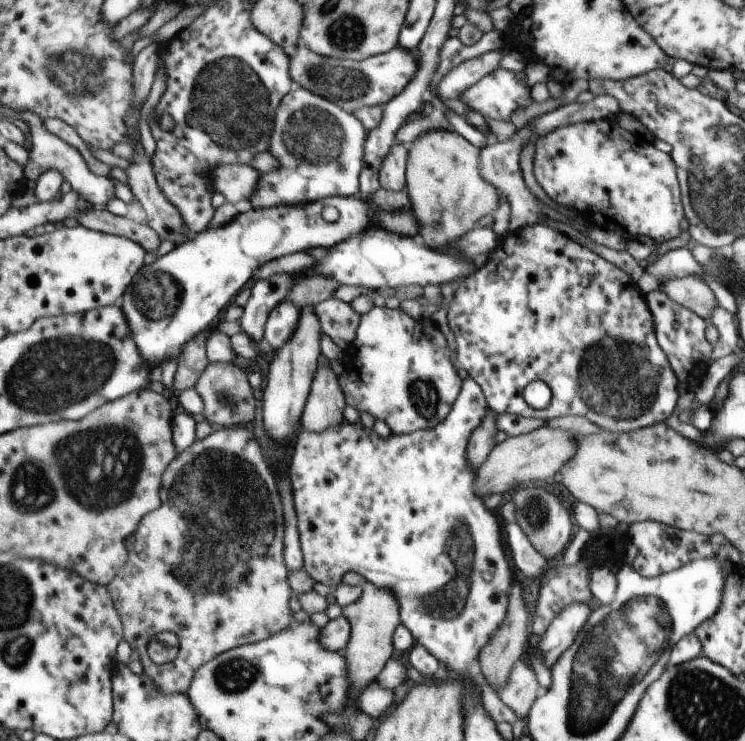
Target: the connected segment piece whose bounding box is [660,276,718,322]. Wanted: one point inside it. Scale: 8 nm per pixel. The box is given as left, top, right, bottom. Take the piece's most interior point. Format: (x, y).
(695, 294)

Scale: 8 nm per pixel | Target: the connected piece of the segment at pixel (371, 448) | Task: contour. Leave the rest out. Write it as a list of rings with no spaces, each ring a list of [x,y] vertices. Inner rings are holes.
[[[468,376],[464,379],[462,390],[460,390],[460,398],[452,404],[450,412],[446,418],[439,422],[434,428],[428,430],[416,430],[410,434],[393,434],[387,438],[381,438],[374,430],[366,429],[361,422],[348,422],[344,420],[340,426],[330,428],[326,432],[308,432],[303,430],[298,434],[298,439],[294,448],[291,462],[292,484],[296,494],[296,508],[298,510],[301,538],[303,540],[303,549],[305,554],[306,569],[314,580],[318,583],[324,583],[336,589],[344,584],[344,577],[347,573],[356,572],[360,574],[364,580],[376,588],[386,588],[394,594],[396,602],[399,602],[402,615],[402,624],[408,627],[412,632],[416,643],[425,646],[428,652],[431,652],[441,663],[442,670],[452,675],[464,674],[469,677],[472,671],[476,669],[480,653],[486,648],[491,638],[495,636],[496,630],[503,625],[504,618],[507,617],[508,601],[510,600],[510,592],[512,586],[512,572],[510,566],[506,562],[506,554],[504,554],[504,546],[500,540],[500,526],[498,526],[498,518],[494,516],[494,512],[488,512],[484,508],[484,502],[480,500],[482,496],[476,494],[475,471],[472,464],[468,462],[467,448],[470,444],[471,437],[479,428],[483,419],[487,416],[490,407],[487,403],[486,395],[483,388]],[[464,534],[468,534],[472,538],[472,556],[464,554],[460,558],[460,548],[468,546],[468,542],[464,542]]]

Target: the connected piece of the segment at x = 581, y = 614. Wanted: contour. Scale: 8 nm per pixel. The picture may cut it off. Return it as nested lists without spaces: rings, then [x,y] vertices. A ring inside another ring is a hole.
[[[572,602],[572,605],[566,606],[554,618],[547,632],[537,638],[535,643],[540,648],[540,656],[546,668],[551,669],[564,651],[568,650],[568,646],[576,640],[592,611],[584,602]]]

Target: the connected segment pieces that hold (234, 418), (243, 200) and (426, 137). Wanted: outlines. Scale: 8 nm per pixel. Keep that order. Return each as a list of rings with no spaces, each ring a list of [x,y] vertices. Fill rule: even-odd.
[[[211,362],[196,384],[196,390],[205,403],[202,418],[215,428],[242,427],[254,422],[258,412],[258,400],[256,400],[254,389],[250,375],[246,374],[240,366],[234,363]]]
[[[220,164],[220,166],[214,170],[214,188],[216,188],[216,192],[222,193],[227,201],[236,204],[241,213],[250,212],[254,210],[252,196],[254,196],[256,190],[260,188],[262,176],[264,176],[264,173],[260,172],[260,170],[256,170],[255,166],[249,164]]]
[[[444,128],[430,130],[412,142],[411,158],[408,160],[408,197],[412,212],[420,222],[420,236],[424,242],[439,253],[452,253],[452,244],[478,227],[478,222],[486,215],[493,215],[499,208],[498,192],[495,186],[484,182],[478,166],[478,148],[464,140],[456,132],[444,132]]]

